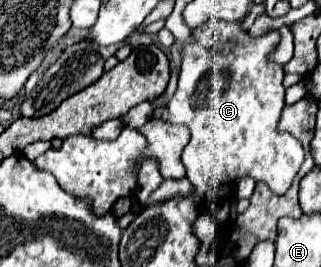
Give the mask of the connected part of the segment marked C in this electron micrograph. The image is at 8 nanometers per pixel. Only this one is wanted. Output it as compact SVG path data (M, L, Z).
M203 23L193 29L195 43L183 47L183 63L179 73L177 91L169 99L169 123L181 123L189 127L191 141L183 151L183 165L187 169L187 179L195 187L195 195L203 201L209 201L219 195L221 189L229 183L237 183L241 177L253 177L255 181L263 181L275 195L285 195L291 187L293 177L297 175L305 151L293 135L277 133L277 119L281 115L281 107L285 107L283 95L283 65L273 63L267 55L277 47L279 33L267 33L259 39L253 39L247 31L237 23Z

